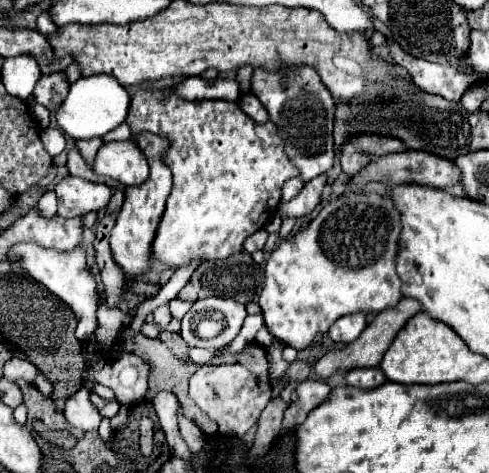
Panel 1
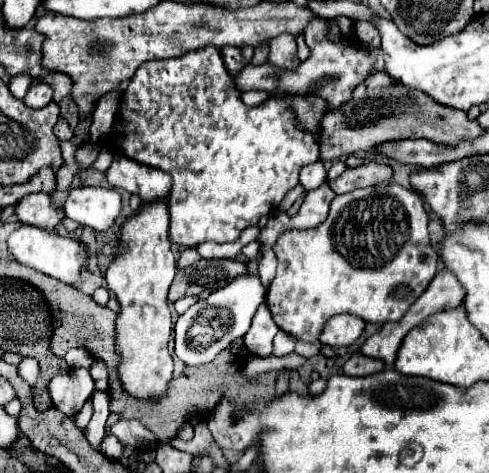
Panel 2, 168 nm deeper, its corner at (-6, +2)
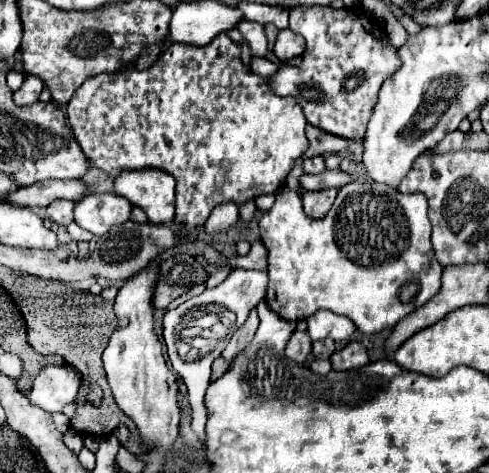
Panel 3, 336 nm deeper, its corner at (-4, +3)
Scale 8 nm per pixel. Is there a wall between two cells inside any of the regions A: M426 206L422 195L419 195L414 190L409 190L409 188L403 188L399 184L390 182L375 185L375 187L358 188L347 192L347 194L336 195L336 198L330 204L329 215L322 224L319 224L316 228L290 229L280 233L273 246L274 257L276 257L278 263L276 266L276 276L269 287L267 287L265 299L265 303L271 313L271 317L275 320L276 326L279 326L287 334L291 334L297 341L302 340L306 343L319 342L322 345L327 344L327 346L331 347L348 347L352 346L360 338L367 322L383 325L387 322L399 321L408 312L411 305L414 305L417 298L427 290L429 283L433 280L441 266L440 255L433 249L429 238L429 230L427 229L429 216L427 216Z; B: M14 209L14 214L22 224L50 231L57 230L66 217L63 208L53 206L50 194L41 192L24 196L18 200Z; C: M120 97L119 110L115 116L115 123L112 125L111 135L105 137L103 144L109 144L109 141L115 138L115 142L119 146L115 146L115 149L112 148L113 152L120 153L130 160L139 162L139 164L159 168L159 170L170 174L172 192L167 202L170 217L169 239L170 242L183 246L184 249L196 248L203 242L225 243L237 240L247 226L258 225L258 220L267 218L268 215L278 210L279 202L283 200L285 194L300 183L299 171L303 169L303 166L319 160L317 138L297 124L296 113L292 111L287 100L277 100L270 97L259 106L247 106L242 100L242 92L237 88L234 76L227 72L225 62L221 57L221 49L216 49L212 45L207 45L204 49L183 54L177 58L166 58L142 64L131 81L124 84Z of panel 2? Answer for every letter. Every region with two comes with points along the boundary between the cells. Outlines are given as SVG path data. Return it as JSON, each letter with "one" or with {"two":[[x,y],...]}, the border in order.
{"A":{"two":[[365,323],[358,315],[335,314],[324,324],[319,334],[319,341]]},"B":"one","C":"one"}

